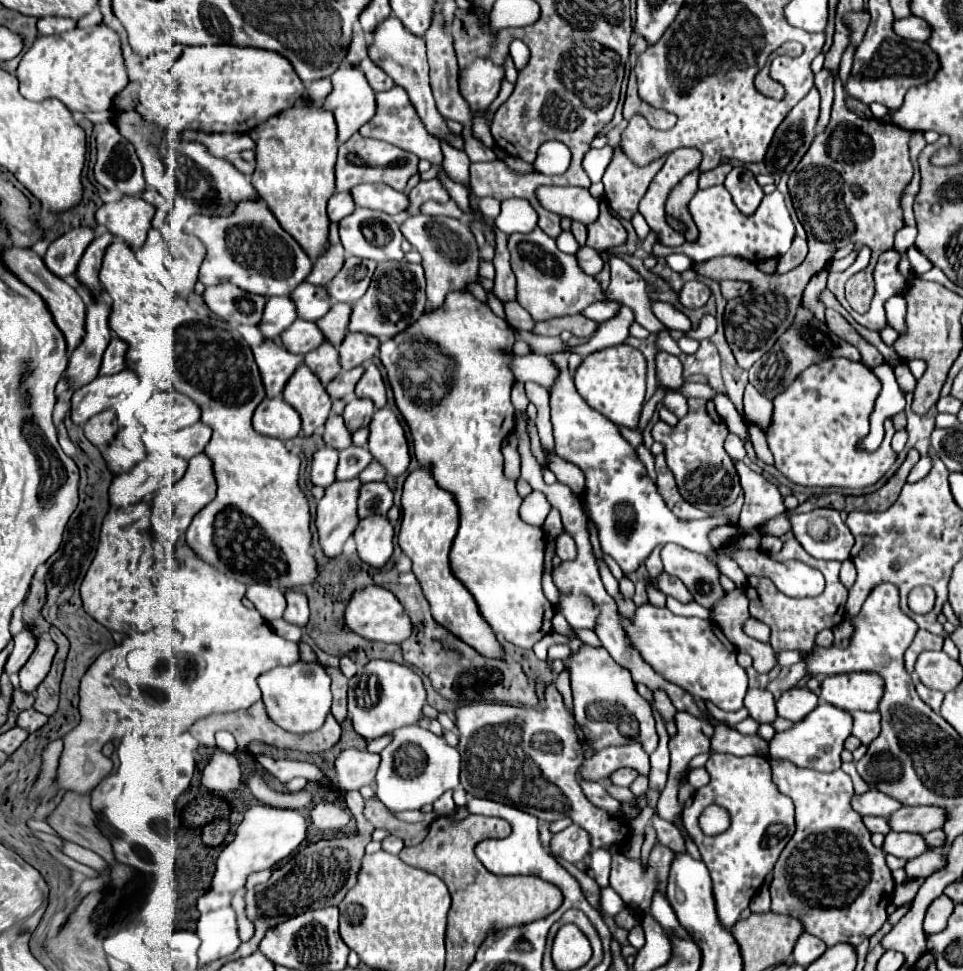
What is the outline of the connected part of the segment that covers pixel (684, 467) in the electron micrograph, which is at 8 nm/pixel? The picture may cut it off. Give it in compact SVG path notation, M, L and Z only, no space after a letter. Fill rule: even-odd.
M689 399L689 415L679 419L675 425L657 421L653 427L653 439L665 449L665 459L675 475L679 493L685 501L701 511L715 515L729 507L741 493L739 475L735 471L735 461L727 455L723 443L729 429L721 415L715 411L715 403L707 399Z

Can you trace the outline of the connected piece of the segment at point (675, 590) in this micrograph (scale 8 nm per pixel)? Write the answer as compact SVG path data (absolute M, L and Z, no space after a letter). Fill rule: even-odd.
M665 571L657 575L657 587L659 587L665 595L671 595L671 597L679 599L681 603L689 603L689 601L693 601L693 597L691 597L691 593L687 591L687 587L685 587L679 579L667 575Z

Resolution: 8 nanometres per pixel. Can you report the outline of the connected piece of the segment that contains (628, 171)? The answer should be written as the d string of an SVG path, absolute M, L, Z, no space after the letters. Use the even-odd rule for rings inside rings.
M621 157L621 175L615 175L619 181L619 195L621 195L621 215L623 219L631 219L633 213L637 213L637 205L641 197L645 195L653 175L661 169L665 157L655 159L651 165L635 165L629 157Z

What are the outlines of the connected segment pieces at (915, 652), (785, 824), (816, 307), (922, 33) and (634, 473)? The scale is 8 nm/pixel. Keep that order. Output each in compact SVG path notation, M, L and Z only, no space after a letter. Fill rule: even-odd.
M919 629L917 631L917 635L915 635L915 639L913 639L913 643L909 645L909 649L905 651L905 669L909 671L909 673L913 673L913 665L915 665L915 659L919 657L919 653L923 653L923 651L929 651L929 649L941 649L943 647L943 637L941 635L933 635L933 633L929 633L929 631L923 631L923 629Z
M711 755L705 769L711 775L711 783L697 789L693 803L683 809L683 823L711 873L717 915L723 927L731 929L739 921L741 911L749 907L753 895L763 885L765 875L773 871L783 847L795 833L795 807L793 801L773 785L771 767L765 757ZM713 803L729 811L731 827L721 835L707 837L699 829L697 819L703 809Z
M821 271L811 279L811 283L803 293L803 307L807 307L815 315L815 319L821 319L821 323L825 323L825 313L823 313L825 305L821 303L821 293L825 285L827 285L827 271Z
M913 15L907 19L893 21L893 31L903 39L913 39L913 41L927 41L931 35L931 27L923 19Z
M557 353L551 355L555 365L559 367L559 379L551 391L551 421L555 435L555 451L559 457L575 463L583 469L587 477L587 489L583 491L583 499L587 503L587 513L595 521L599 529L601 549L609 553L623 573L635 571L657 545L677 543L685 549L705 553L717 559L723 575L733 579L737 587L745 587L747 577L739 569L739 565L723 555L713 553L713 545L709 543L709 533L717 525L731 525L727 515L707 517L699 521L681 521L677 519L661 499L655 489L655 483L649 479L647 469L639 461L635 449L621 437L615 423L603 417L599 411L591 409L583 397L577 393L573 379L567 371L567 355Z

